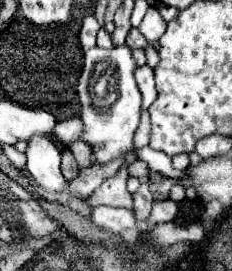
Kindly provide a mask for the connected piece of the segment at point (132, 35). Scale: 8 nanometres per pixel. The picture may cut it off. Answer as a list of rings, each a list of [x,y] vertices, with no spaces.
[[[131,29],[131,31],[129,31],[129,37],[127,37],[127,45],[129,45],[131,49],[135,49],[135,47],[139,47],[139,49],[147,49],[149,41],[139,33],[139,29]]]

